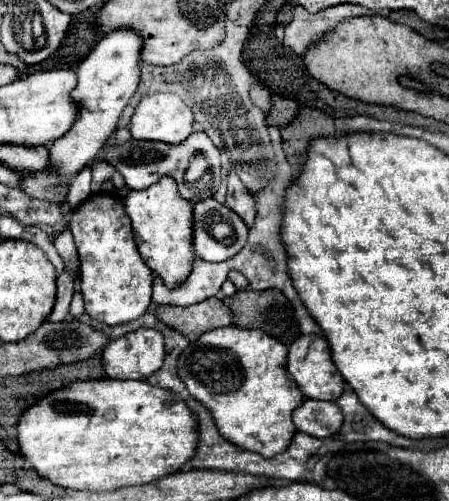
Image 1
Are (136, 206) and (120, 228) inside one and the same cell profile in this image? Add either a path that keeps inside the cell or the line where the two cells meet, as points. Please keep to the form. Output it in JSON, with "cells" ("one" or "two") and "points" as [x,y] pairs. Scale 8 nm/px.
{"cells":"two","points":[[123,197],[127,214],[131,219],[138,251],[155,276]]}

